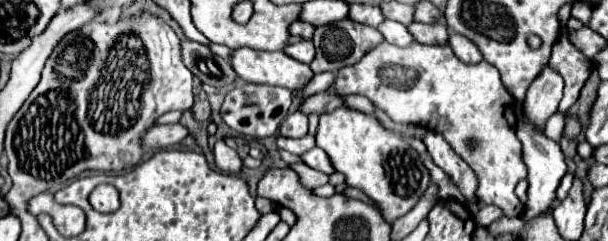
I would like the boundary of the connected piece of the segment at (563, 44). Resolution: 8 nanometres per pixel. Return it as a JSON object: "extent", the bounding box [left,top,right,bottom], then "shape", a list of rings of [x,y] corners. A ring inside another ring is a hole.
{"extent":[548,35,592,113],"shape":[[[560,35],[552,49],[548,65],[564,79],[564,97],[560,101],[560,113],[566,113],[576,103],[578,93],[592,71],[592,63],[578,49],[574,49],[574,45],[564,35]]]}

